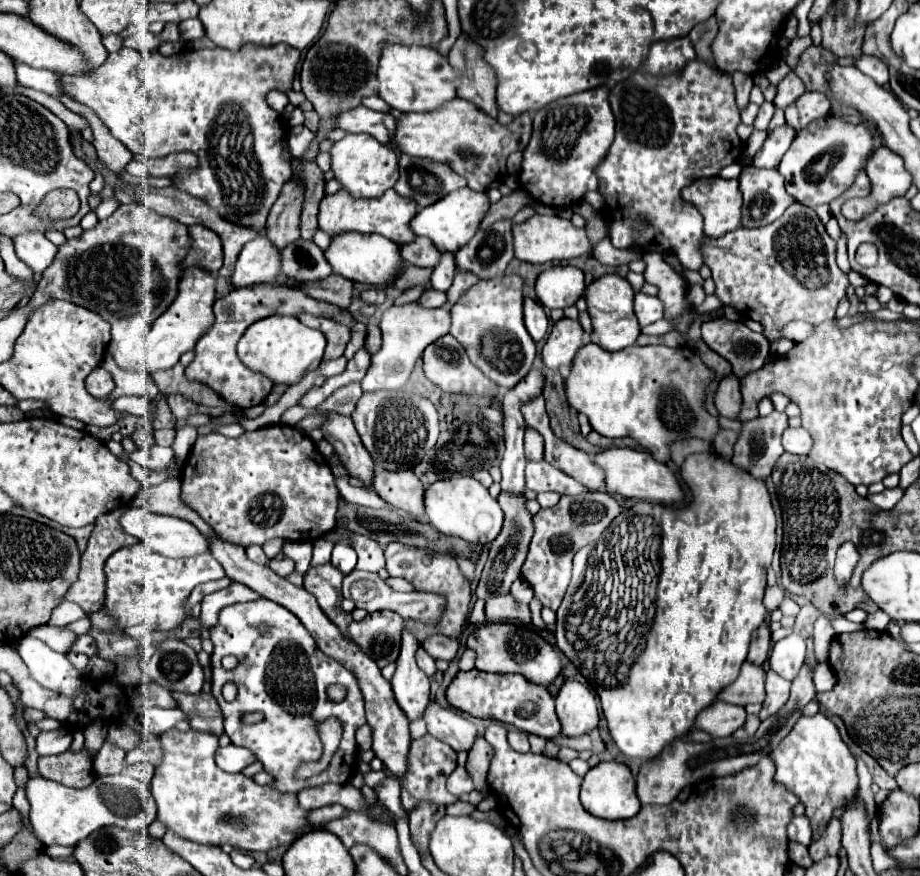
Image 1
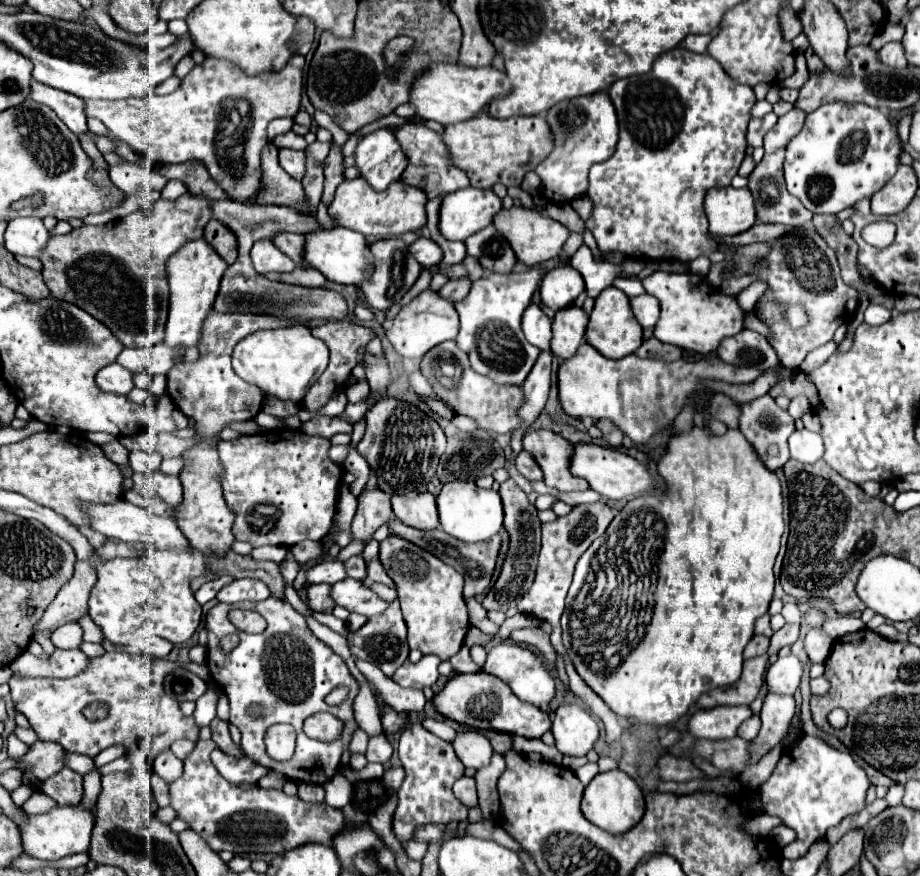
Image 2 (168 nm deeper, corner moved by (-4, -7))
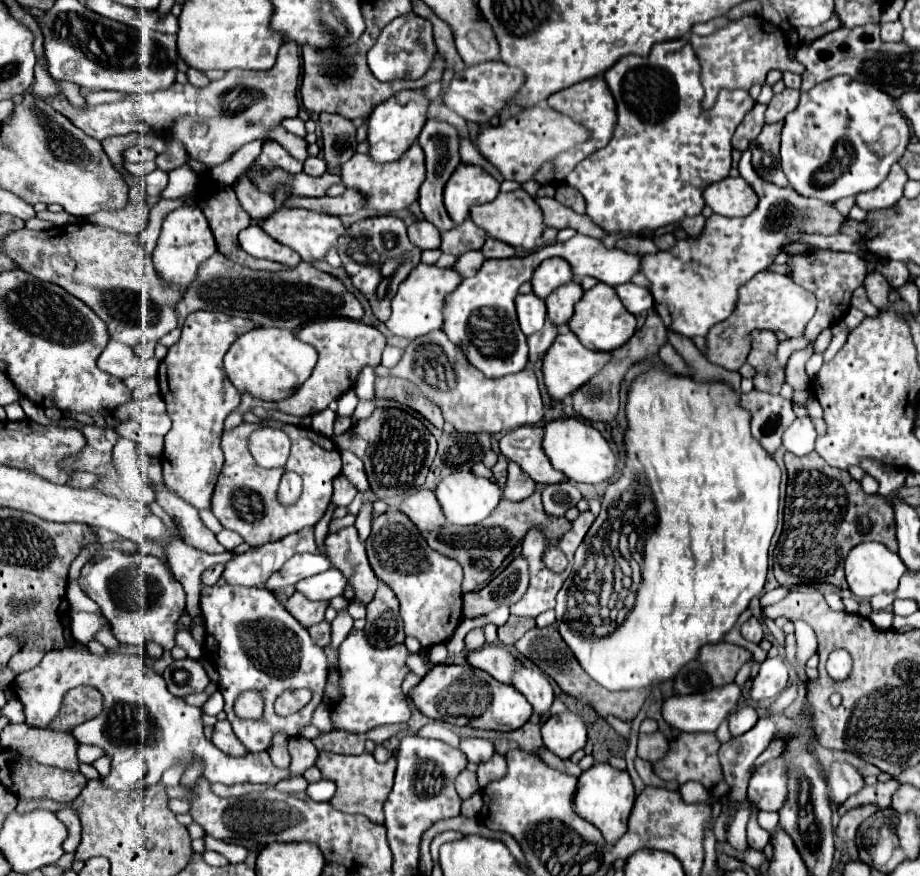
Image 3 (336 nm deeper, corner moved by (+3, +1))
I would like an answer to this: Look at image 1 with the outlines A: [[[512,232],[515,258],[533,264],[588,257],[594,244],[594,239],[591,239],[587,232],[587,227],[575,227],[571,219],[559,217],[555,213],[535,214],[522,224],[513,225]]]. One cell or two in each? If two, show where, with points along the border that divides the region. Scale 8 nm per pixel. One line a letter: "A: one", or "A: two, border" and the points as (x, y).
A: one

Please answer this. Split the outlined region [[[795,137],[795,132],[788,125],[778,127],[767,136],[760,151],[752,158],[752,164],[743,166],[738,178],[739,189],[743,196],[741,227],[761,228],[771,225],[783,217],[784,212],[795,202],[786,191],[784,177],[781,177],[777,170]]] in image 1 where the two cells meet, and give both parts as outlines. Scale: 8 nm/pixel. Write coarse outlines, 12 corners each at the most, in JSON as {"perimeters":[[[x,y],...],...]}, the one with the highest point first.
{"perimeters":[[[788,125],[772,131],[752,168],[777,170],[795,137]],[[743,166],[741,227],[761,228],[795,202],[778,170]]]}

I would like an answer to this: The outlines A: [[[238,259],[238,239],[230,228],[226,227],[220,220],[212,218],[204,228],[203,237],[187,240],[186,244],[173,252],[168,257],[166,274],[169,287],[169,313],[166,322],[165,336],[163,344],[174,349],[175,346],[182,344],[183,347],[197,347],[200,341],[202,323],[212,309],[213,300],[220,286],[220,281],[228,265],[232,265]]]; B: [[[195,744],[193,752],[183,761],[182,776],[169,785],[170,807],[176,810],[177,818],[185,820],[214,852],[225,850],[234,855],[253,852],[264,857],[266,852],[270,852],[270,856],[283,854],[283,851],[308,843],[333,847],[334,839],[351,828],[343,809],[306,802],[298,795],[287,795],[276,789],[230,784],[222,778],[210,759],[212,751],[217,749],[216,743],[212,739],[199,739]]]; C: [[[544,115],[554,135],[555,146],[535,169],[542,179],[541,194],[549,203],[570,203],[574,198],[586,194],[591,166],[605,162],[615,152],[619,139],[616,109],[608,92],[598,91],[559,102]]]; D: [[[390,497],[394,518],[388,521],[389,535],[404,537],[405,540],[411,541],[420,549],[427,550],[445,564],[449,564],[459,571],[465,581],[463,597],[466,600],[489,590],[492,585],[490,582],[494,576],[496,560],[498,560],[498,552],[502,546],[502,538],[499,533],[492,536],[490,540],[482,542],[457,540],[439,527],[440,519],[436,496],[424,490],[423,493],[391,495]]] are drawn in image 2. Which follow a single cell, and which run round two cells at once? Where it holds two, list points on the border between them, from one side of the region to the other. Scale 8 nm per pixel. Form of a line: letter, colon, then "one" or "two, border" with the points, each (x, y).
A: two, border (204, 237), (215, 251), (228, 264)
B: one
C: one
D: two, border (394, 518), (417, 529), (438, 527)

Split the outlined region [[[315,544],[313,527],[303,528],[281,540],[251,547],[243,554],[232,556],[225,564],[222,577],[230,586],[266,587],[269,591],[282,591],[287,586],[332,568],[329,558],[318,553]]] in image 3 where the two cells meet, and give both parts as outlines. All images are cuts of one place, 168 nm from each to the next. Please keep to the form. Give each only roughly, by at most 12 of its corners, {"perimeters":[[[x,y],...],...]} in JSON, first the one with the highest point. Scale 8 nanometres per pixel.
{"perimeters":[[[313,527],[232,556],[230,586],[264,587],[292,556],[318,553]],[[321,553],[292,556],[264,587],[285,587],[332,568]]]}

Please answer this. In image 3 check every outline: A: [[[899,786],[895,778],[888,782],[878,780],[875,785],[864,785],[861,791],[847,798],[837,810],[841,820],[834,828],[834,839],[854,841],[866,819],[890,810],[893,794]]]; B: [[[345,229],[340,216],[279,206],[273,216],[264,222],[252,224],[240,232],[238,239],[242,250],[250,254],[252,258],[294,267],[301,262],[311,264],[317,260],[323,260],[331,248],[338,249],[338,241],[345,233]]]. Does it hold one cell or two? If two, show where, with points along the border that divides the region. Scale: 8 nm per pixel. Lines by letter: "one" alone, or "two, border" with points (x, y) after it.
A: two, border (879, 811), (875, 804), (867, 803), (853, 807), (841, 816)
B: two, border (256, 224), (276, 241), (291, 247), (300, 256), (302, 261)

